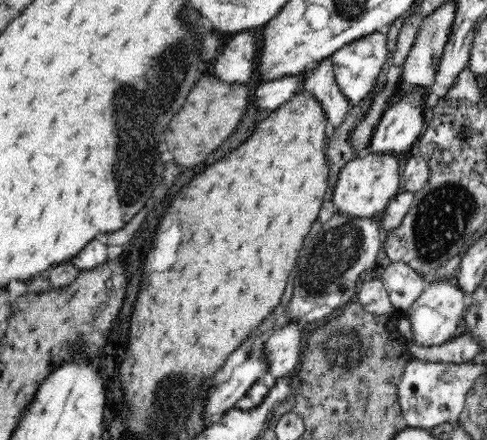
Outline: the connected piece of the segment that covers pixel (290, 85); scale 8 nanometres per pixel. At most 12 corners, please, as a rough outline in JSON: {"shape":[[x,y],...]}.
{"shape":[[306,72],[261,83],[259,112],[276,110],[298,94]]}

